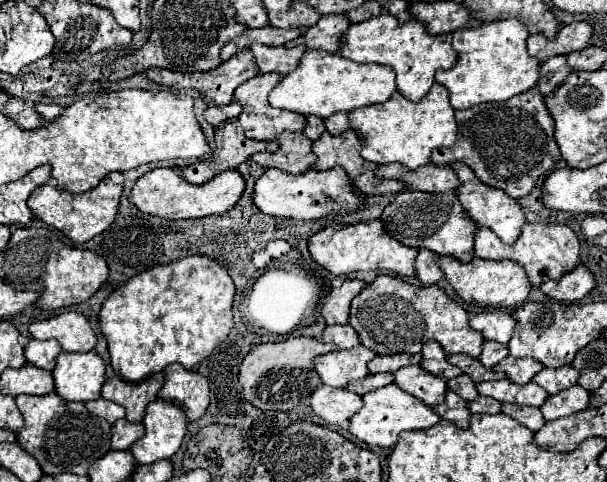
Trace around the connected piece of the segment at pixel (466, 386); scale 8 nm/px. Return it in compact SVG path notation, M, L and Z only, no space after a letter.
M459 375L459 377L455 377L455 379L449 379L447 381L447 387L451 389L451 391L455 391L461 399L465 399L465 401L471 401L471 399L475 399L475 397L479 397L479 393L477 393L477 389L475 389L475 383L471 383L471 379L467 379L467 375Z

